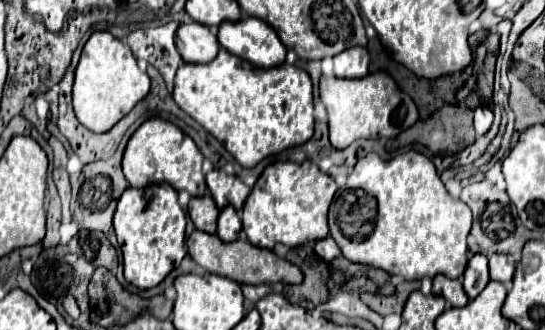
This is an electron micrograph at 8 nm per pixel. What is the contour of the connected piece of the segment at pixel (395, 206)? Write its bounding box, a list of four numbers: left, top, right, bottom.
[329,150,471,280]

